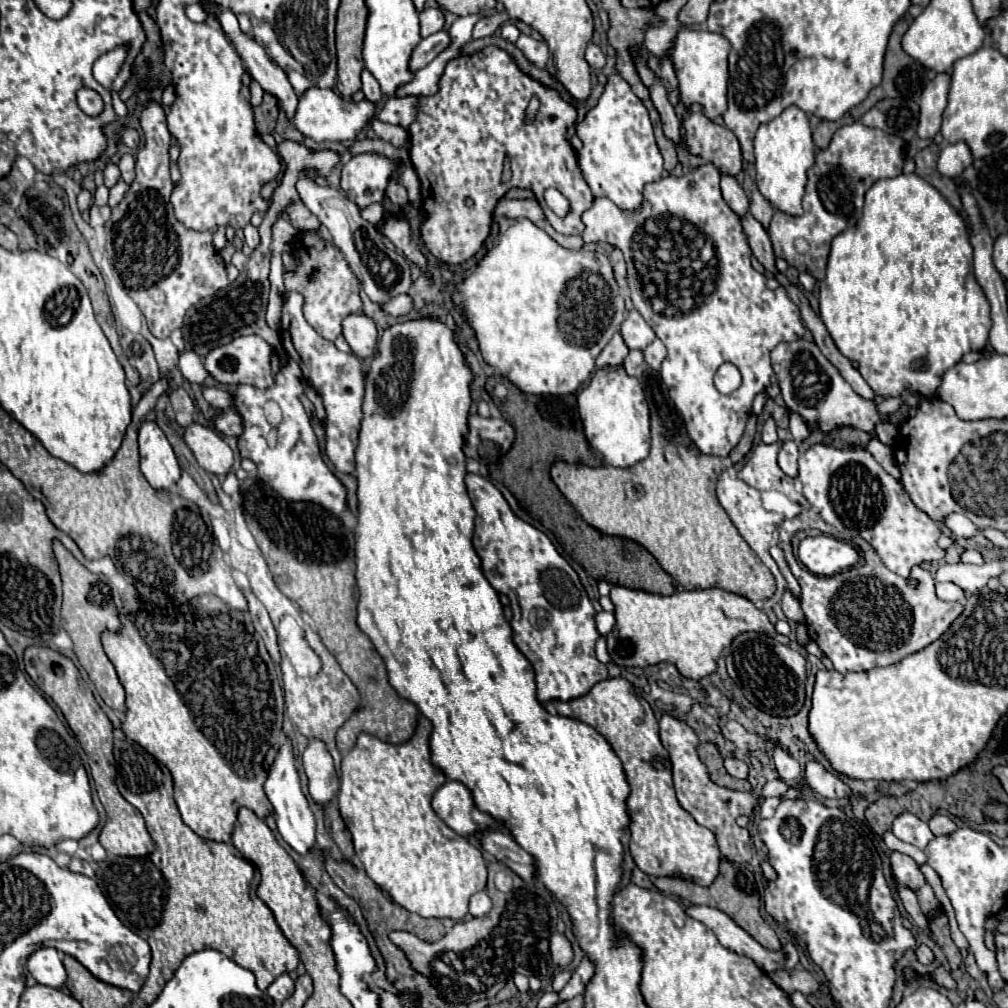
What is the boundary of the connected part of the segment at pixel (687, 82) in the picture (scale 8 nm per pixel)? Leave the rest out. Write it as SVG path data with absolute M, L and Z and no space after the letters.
M680 31L675 42L672 63L680 85L680 97L686 107L700 103L708 119L716 119L726 111L728 85L728 51L730 43L724 35L710 31Z

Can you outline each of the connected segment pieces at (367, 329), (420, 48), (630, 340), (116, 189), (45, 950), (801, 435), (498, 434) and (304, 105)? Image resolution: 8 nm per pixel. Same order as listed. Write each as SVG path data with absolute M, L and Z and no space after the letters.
M348 315L344 319L344 337L352 347L352 353L360 359L372 357L376 353L376 327L366 315Z
M438 31L426 39L422 39L414 51L412 51L412 57L410 57L410 63L408 63L408 69L410 71L418 71L422 67L426 67L442 49L446 49L450 45L450 37L446 31Z
M636 309L628 313L628 317L622 323L620 333L630 349L640 349L640 351L646 349L646 345L656 339L656 333L652 331L652 327L644 321L644 317Z
M120 179L112 189L110 189L110 199L108 199L108 205L110 207L114 207L114 205L118 205L120 201L122 201L122 195L126 195L126 191L128 191L128 185Z
M42 947L36 953L32 953L28 957L26 967L40 985L58 989L66 983L66 971L64 971L62 959L60 959L58 951L52 947Z
M790 413L790 433L792 433L792 437L794 437L796 443L806 441L808 435L810 435L808 429L806 429L806 425L802 423L802 419L796 413Z
M470 413L468 415L468 435L466 435L466 443L464 443L466 457L478 461L480 459L478 457L478 443L484 443L484 441L496 443L500 447L500 451L506 453L512 447L514 429L502 417L484 419L476 413Z
M308 87L298 97L298 107L296 107L296 115L294 115L292 123L304 137L310 137L318 143L320 141L340 141L340 143L348 141L350 143L368 125L368 121L374 117L374 113L376 113L376 105L368 99L354 103L354 101L344 101L334 89Z

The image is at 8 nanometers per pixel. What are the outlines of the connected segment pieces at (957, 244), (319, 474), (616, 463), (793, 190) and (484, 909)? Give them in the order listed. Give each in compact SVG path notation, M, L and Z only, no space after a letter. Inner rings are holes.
M920 175L878 179L866 193L862 219L832 241L826 279L820 283L820 317L836 347L860 363L860 375L882 397L900 397L906 387L934 395L942 375L964 353L982 351L992 327L990 303L974 277L966 223L944 195Z
M289 356L282 361L272 387L258 389L252 385L240 385L234 395L234 407L240 413L244 425L244 433L238 437L238 449L242 457L248 457L256 463L258 477L266 479L266 483L270 483L270 487L274 487L274 491L278 491L284 499L310 499L314 503L322 503L322 507L334 511L334 515L340 515L340 511L346 509L346 489L322 459L316 435L310 425L310 417L300 403L300 395L304 393L304 389L306 379L302 375L302 369ZM266 401L276 401L284 413L282 425L278 429L278 445L274 449L270 449L266 443L266 435L270 431L270 425L262 411Z
M622 365L602 367L590 383L578 393L578 413L592 449L602 453L612 467L630 467L648 457L650 451L650 409L636 377L630 377Z
M786 107L778 117L758 127L754 137L756 157L756 185L762 195L780 211L788 215L802 215L802 197L806 187L806 171L814 165L814 141L808 115L796 107Z
M480 891L480 893L476 893L476 895L470 897L470 915L472 915L472 917L482 917L482 915L486 915L490 909L492 909L492 901L490 901L490 897L486 895L486 891Z

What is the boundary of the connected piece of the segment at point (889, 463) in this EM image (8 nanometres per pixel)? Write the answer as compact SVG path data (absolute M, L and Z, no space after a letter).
M870 441L868 443L868 447L866 447L872 455L874 455L874 459L892 475L892 477L896 477L896 479L900 479L900 469L898 469L898 463L896 463L896 459L894 459L894 455L892 455L892 451L884 445L884 443L880 443L880 441Z

